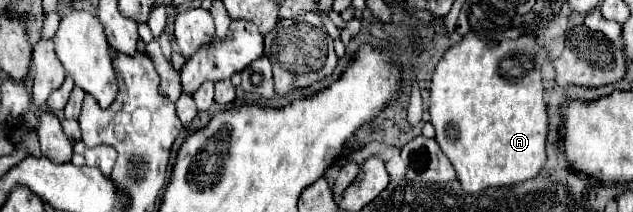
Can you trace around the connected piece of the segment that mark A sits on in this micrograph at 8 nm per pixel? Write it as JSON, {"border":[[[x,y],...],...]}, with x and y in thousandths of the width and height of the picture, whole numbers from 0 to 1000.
{"border":[[[738,156],[690,297],[678,505],[690,618],[687,665],[712,750],[738,910],[814,873],[842,844],[858,797],[867,533],[855,325],[864,278],[848,165],[823,165],[823,184],[795,184],[776,212],[769,184]]]}

